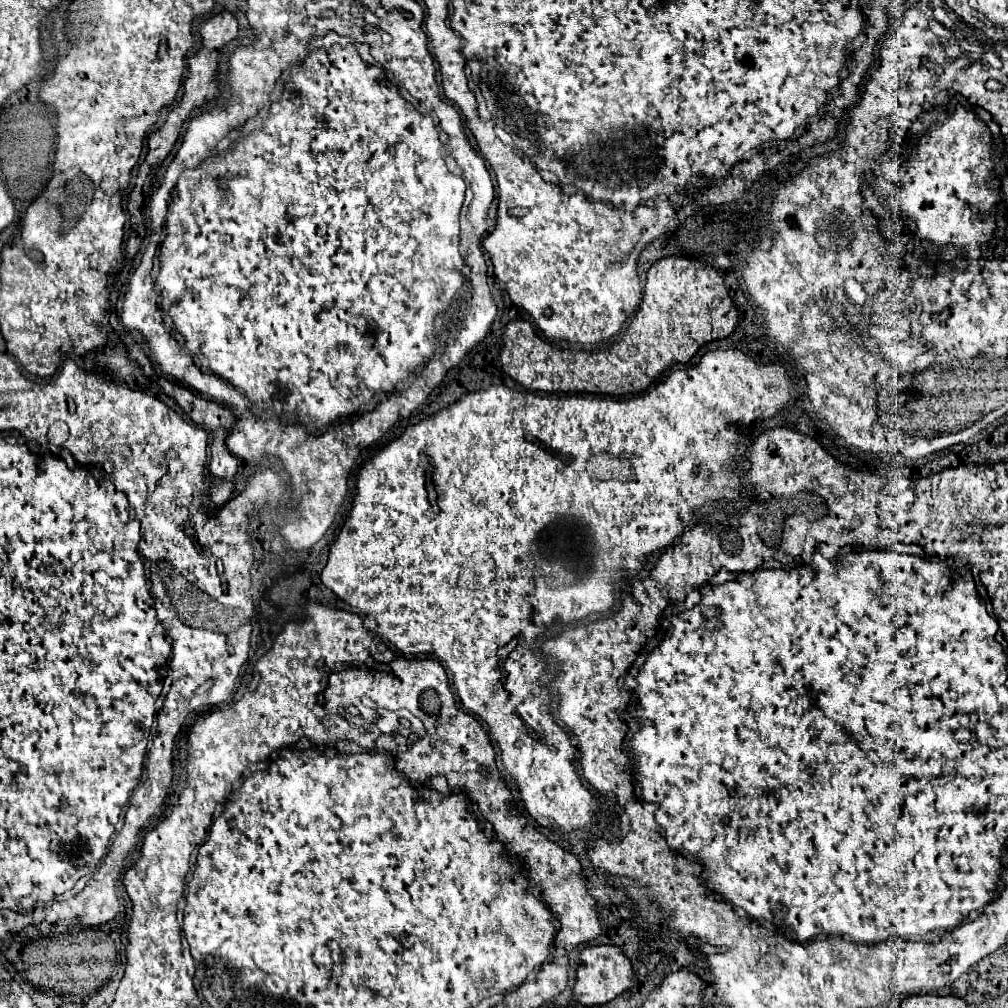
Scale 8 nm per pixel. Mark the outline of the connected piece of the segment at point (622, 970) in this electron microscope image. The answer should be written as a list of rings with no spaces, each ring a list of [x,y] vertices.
[[[588,946],[580,952],[578,978],[572,988],[572,998],[584,1006],[606,1004],[626,988],[632,986],[632,966],[630,960],[616,946]]]

